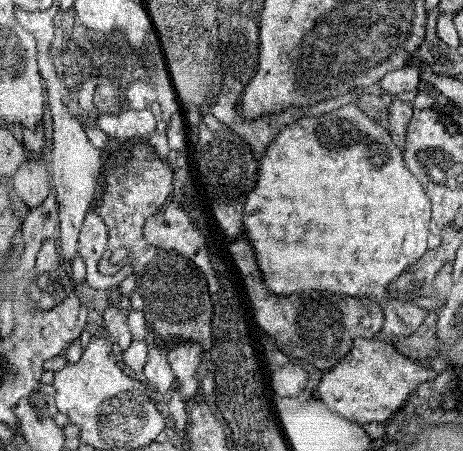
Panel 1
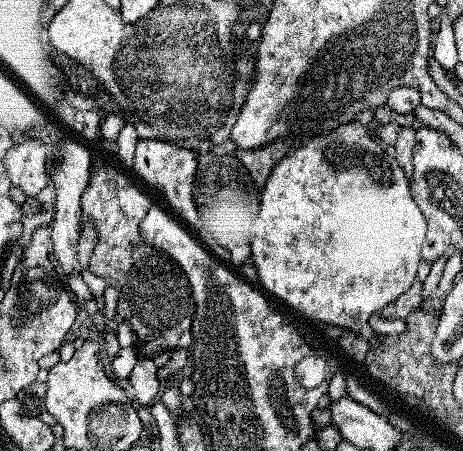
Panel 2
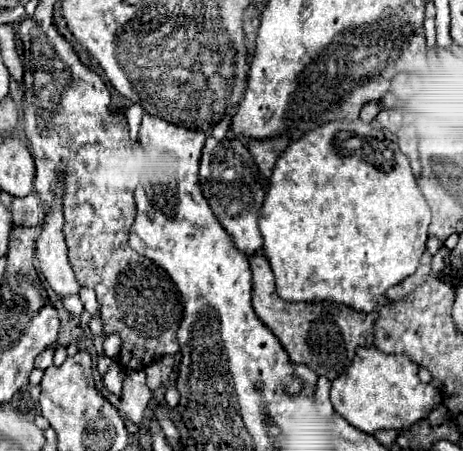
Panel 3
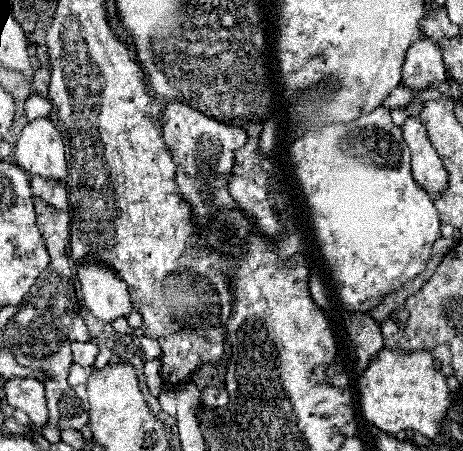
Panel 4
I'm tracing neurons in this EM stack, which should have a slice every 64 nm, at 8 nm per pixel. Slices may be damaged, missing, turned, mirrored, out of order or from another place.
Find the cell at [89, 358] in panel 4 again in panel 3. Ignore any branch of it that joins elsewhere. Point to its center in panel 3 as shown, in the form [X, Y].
[44, 362]

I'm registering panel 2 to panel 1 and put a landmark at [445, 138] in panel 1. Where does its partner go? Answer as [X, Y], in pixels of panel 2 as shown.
[446, 158]

